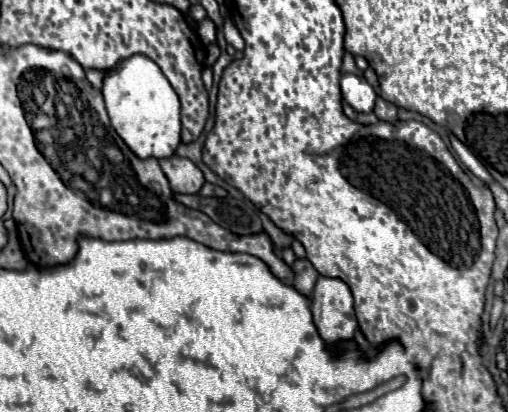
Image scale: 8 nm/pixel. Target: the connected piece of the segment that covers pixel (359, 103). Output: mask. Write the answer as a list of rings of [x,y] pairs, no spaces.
[[[344,73],[340,79],[340,89],[344,101],[352,105],[358,113],[370,113],[374,109],[376,91],[364,77],[354,73]]]

